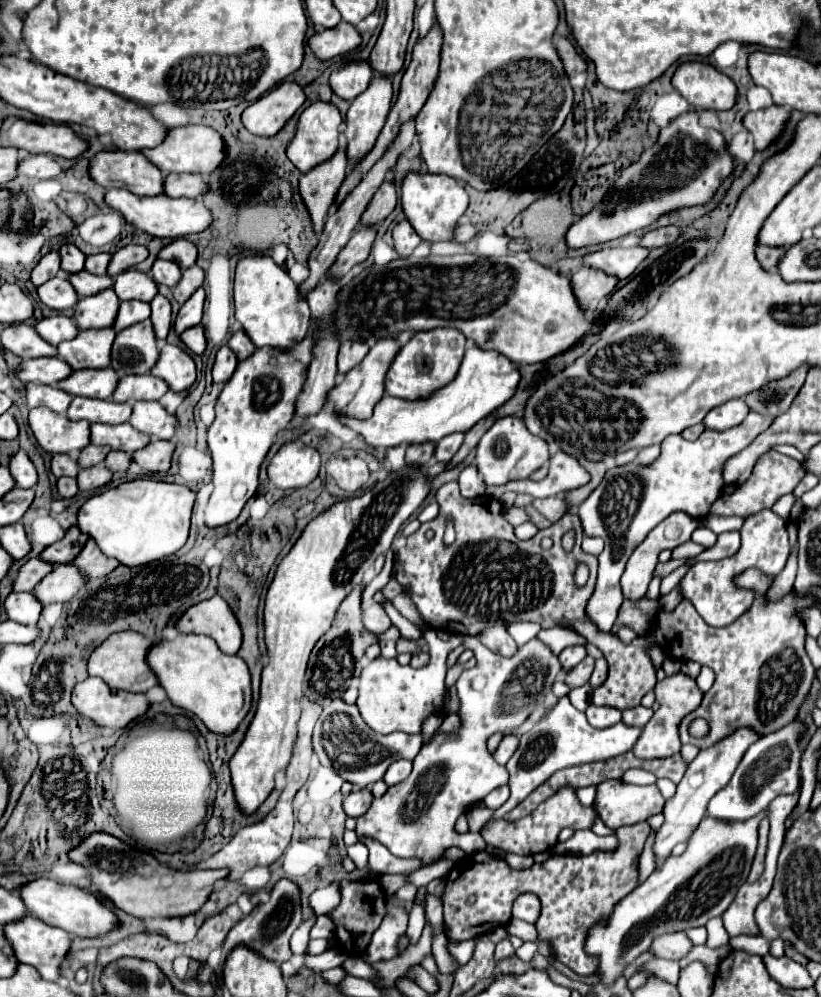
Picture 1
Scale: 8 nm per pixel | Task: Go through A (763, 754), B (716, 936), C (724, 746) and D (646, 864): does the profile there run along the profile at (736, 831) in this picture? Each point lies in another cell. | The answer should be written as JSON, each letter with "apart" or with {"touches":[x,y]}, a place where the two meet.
{"A":{"touches":[734,822]},"B":{"touches":[711,918]},"C":{"touches":[694,828]},"D":{"touches":[645,879]}}

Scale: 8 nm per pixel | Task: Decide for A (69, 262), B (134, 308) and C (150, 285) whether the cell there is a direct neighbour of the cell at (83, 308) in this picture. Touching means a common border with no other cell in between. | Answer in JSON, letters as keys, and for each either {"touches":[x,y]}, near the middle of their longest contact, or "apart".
{"A":"apart","B":{"touches":[117,314]},"C":{"touches":[116,294]}}

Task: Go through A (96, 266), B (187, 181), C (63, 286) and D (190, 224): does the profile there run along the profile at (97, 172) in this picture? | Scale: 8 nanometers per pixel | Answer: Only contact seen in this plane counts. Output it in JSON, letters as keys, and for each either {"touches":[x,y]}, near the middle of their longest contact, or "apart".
{"A":"apart","B":{"touches":[164,184]},"C":"apart","D":{"touches":[133,192]}}

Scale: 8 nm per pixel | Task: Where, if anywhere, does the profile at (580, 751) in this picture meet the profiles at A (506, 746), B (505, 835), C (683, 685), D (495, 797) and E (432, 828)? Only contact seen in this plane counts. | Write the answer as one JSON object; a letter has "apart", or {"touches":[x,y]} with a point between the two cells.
{"A":{"touches":[514,752]},"B":{"touches":[496,818]},"C":{"touches":[638,738]},"D":{"touches":[507,798]},"E":{"touches":[507,773]}}

